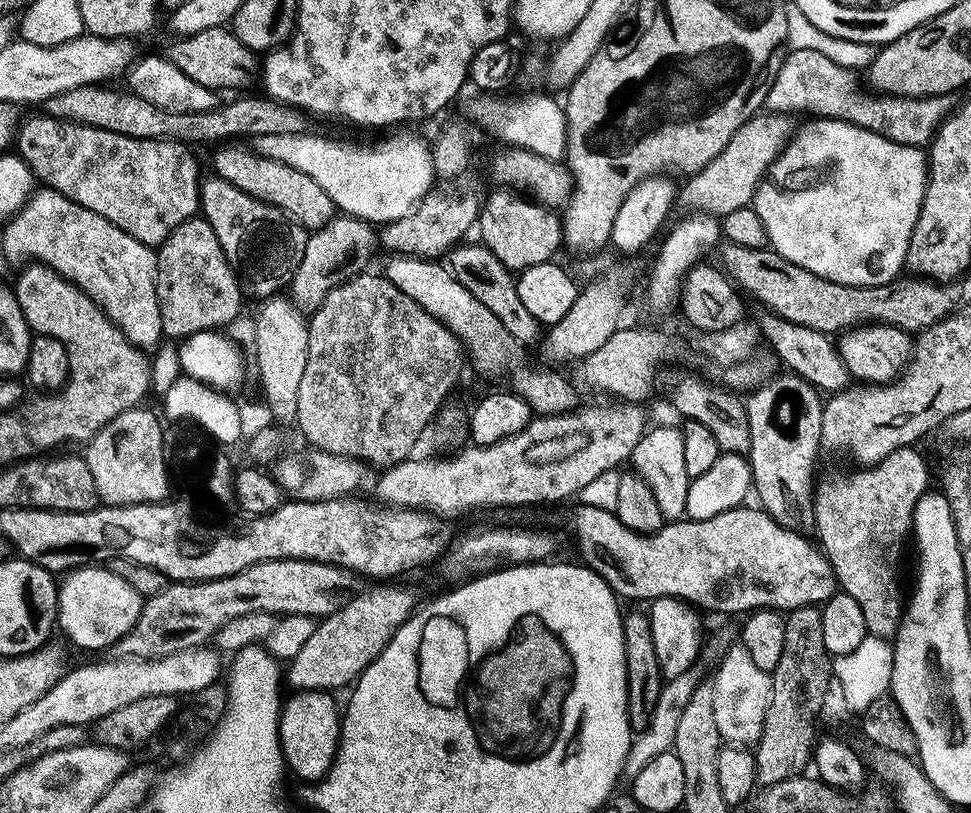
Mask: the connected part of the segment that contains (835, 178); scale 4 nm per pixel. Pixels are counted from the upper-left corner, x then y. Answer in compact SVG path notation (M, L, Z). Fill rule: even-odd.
M812 118L809 124L795 129L794 135L784 146L784 151L777 156L766 179L757 187L752 197L751 207L755 208L758 218L762 218L762 226L766 226L768 244L773 252L786 258L786 262L794 262L794 266L802 266L802 270L810 270L810 274L818 274L818 278L826 278L839 284L853 284L859 288L873 288L879 284L890 284L905 271L904 259L910 246L910 234L914 234L914 226L918 222L918 214L922 206L922 198L928 181L928 157L924 148L915 148L894 142L877 132L866 130L862 126L852 124L848 120L831 118Z

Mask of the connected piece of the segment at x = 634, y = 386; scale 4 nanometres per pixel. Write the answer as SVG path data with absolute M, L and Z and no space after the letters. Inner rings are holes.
M622 326L610 336L594 354L579 361L580 380L586 387L596 387L600 392L612 392L625 403L643 403L654 390L658 368L662 362L670 362L680 356L680 344L668 335L656 330L640 330Z

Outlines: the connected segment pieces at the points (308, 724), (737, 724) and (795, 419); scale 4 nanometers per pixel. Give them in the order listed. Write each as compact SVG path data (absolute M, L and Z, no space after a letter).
M331 691L291 693L292 697L283 701L280 709L280 745L284 751L284 762L289 773L300 780L319 782L327 776L336 760L336 750L340 747L340 729L342 727L341 709L336 709L336 700Z
M743 646L729 647L720 657L716 677L710 680L714 694L714 715L721 741L732 746L755 745L763 733L767 708L771 704L772 677L754 666Z
M776 374L764 381L747 397L750 418L750 446L746 459L752 468L752 486L755 495L760 495L759 507L774 518L783 528L799 531L802 526L815 523L814 480L812 471L816 468L816 455L822 452L824 423L822 422L822 396L817 389L795 374Z

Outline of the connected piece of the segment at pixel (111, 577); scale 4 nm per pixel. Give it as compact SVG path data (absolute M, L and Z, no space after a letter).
M81 566L71 569L59 581L58 591L59 631L64 631L80 648L111 649L117 640L130 631L144 608L142 597L107 566Z

